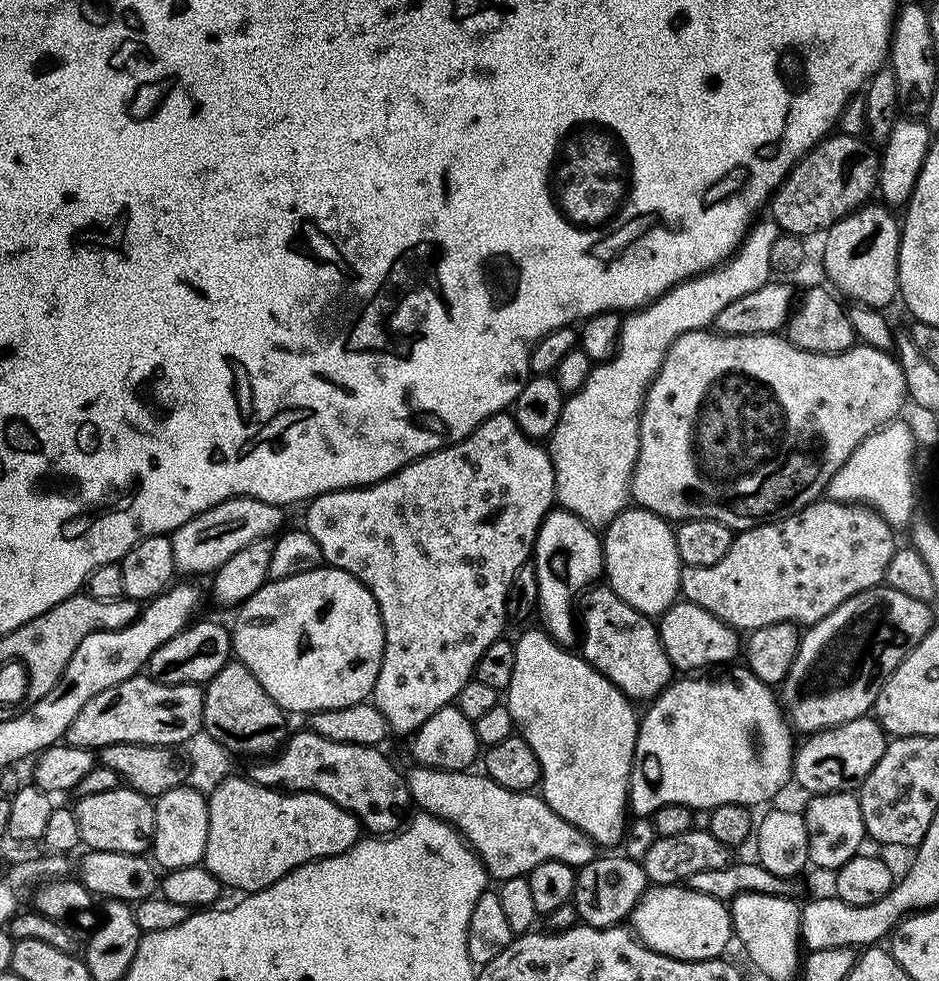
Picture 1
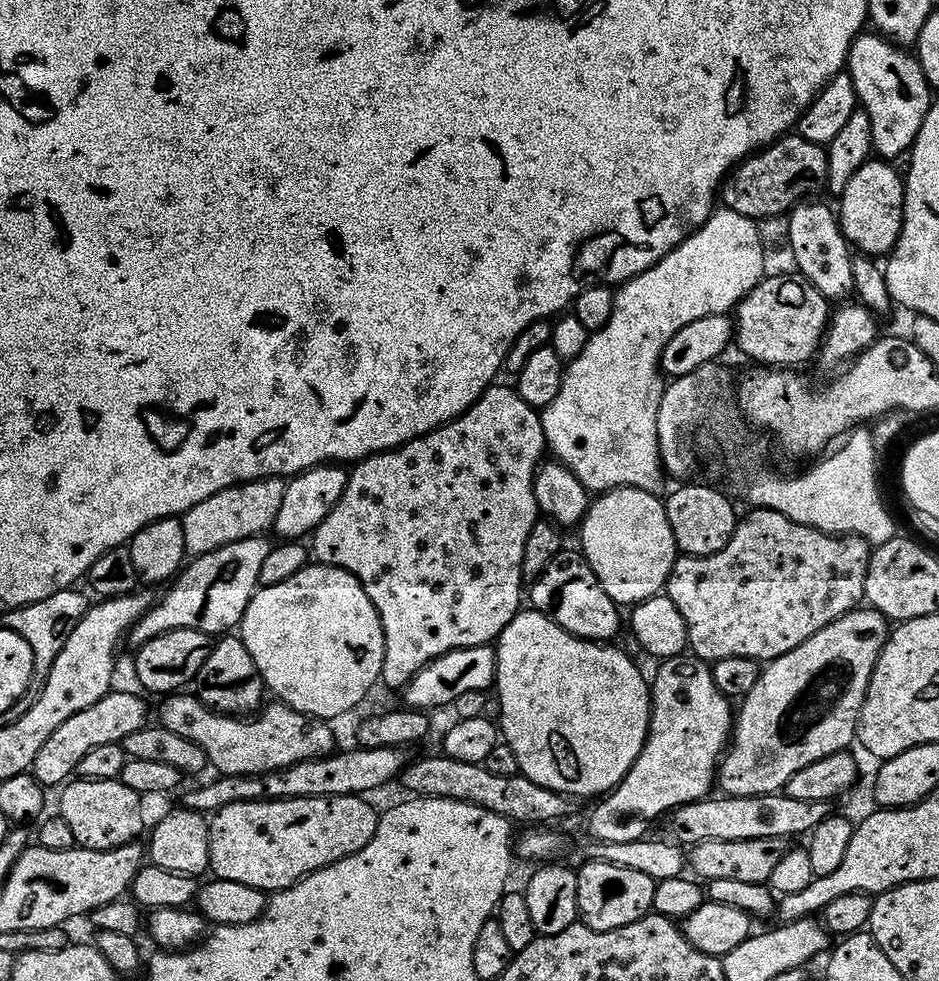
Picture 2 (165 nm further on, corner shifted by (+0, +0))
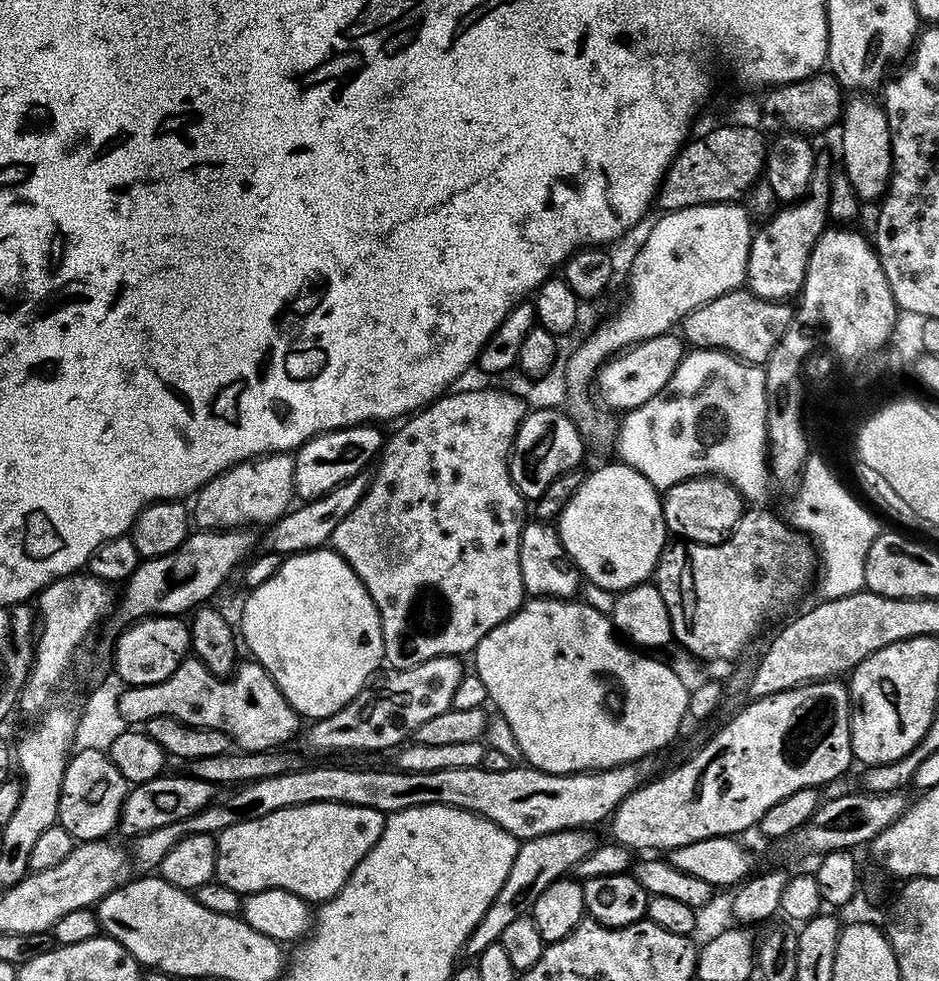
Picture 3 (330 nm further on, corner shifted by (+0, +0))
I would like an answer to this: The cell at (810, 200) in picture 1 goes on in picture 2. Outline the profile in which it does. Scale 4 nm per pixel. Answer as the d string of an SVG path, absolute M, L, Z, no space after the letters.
M785 134L744 157L724 177L718 193L721 205L751 220L790 213L798 202L824 192L828 182L828 153L825 145L815 144L799 134Z

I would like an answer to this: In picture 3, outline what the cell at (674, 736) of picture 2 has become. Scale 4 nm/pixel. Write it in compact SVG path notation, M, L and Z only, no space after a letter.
M571 828L554 834L542 834L542 838L523 841L516 849L514 866L510 866L510 874L506 874L506 882L502 882L502 890L498 890L494 902L490 902L490 910L482 914L482 922L478 922L470 938L466 938L463 955L469 958L480 956L482 950L486 950L486 946L499 944L502 930L506 930L506 926L510 926L514 918L529 915L538 894L542 894L542 890L550 886L550 882L565 879L578 866L578 862L582 862L582 858L586 858L586 854L592 852L594 839L592 840L588 832L591 831Z

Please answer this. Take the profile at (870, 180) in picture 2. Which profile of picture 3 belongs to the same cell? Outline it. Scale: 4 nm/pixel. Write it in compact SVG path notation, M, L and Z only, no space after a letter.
M856 94L845 103L842 109L842 125L844 124L844 129L840 132L840 156L844 159L844 164L842 164L842 171L850 178L850 186L854 188L857 195L860 196L861 201L868 202L868 200L873 200L873 202L879 201L883 197L884 193L888 190L888 179L892 177L892 135L890 134L890 126L888 125L888 115L884 112L883 103L879 99L871 100L871 95L868 94Z

